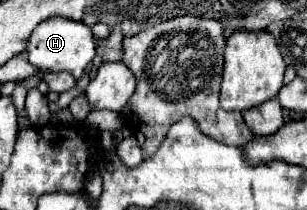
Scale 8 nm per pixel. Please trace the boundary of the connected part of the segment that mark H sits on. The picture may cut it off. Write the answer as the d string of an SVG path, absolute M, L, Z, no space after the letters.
M53 17L43 21L35 33L29 37L29 47L25 53L27 61L39 69L47 69L47 71L67 71L71 73L75 79L79 79L85 71L85 67L93 61L95 57L95 39L91 33L91 27L87 27L85 23L77 23L77 21L69 21L63 17Z

